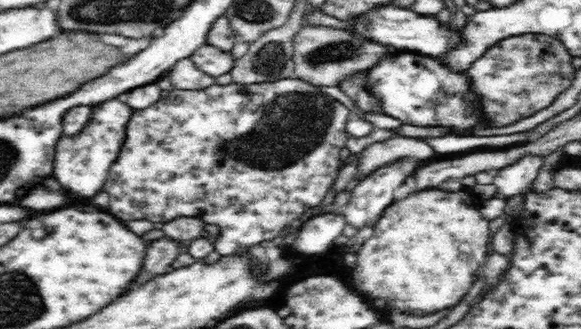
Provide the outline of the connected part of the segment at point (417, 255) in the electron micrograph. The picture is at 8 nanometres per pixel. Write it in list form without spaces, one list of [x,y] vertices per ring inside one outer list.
[[[420,191],[420,193],[412,193],[408,195],[406,199],[400,199],[396,201],[394,205],[390,205],[384,215],[380,217],[380,221],[376,223],[376,229],[374,229],[374,235],[362,245],[360,253],[358,253],[358,261],[356,261],[356,273],[352,279],[354,287],[368,299],[382,299],[386,303],[388,309],[400,309],[404,313],[434,313],[434,311],[440,311],[440,309],[446,309],[446,307],[453,307],[468,293],[468,289],[472,283],[474,283],[474,277],[476,277],[476,271],[482,267],[482,263],[486,261],[486,251],[488,251],[488,239],[490,239],[490,225],[486,219],[482,219],[480,211],[470,207],[470,203],[466,203],[466,193],[458,191],[458,193],[446,193],[446,191]]]

